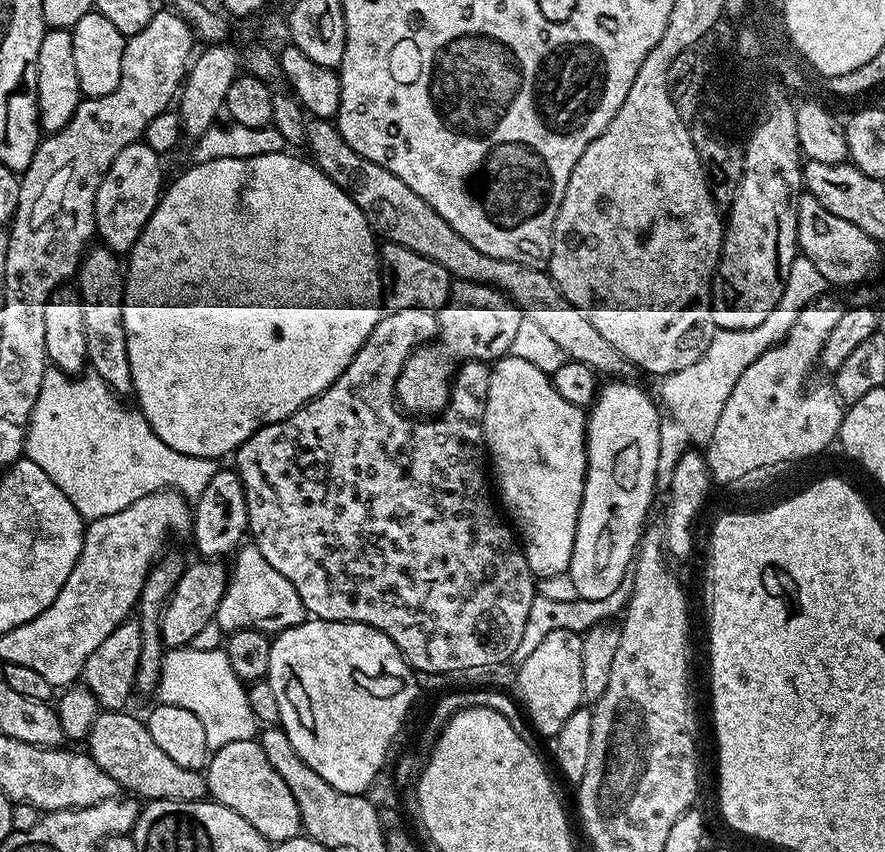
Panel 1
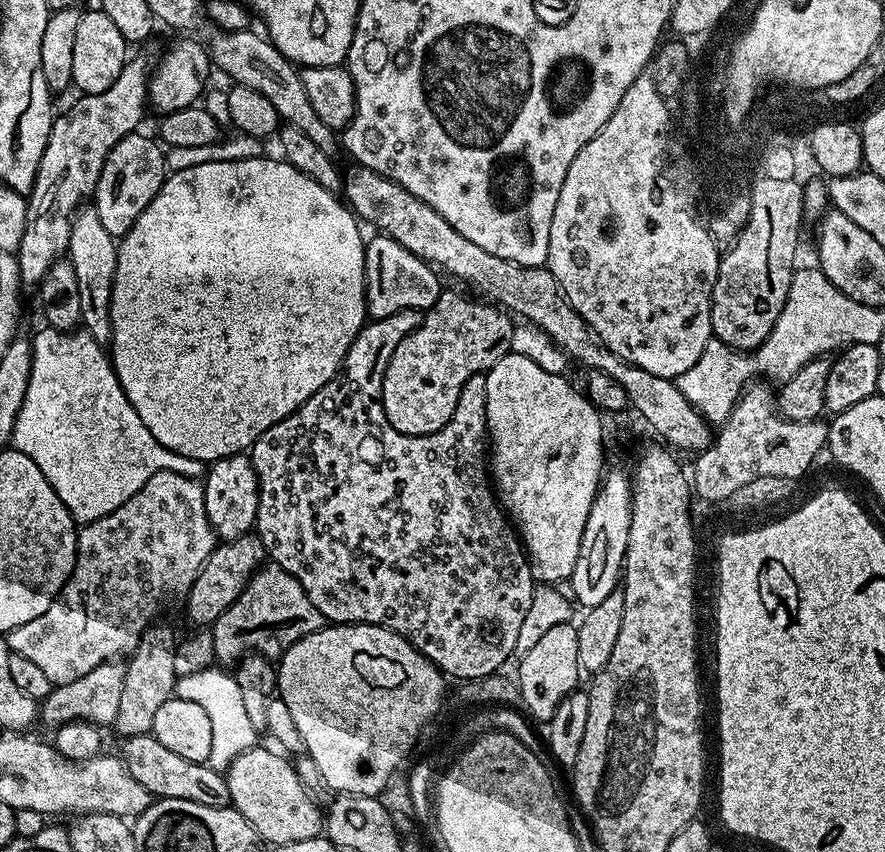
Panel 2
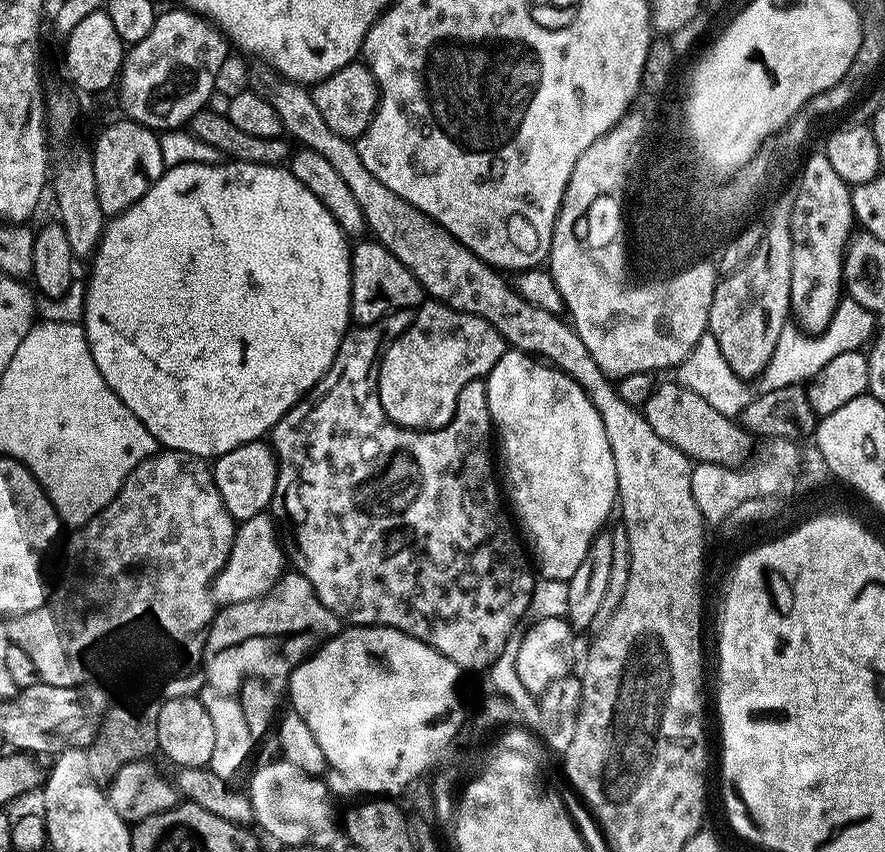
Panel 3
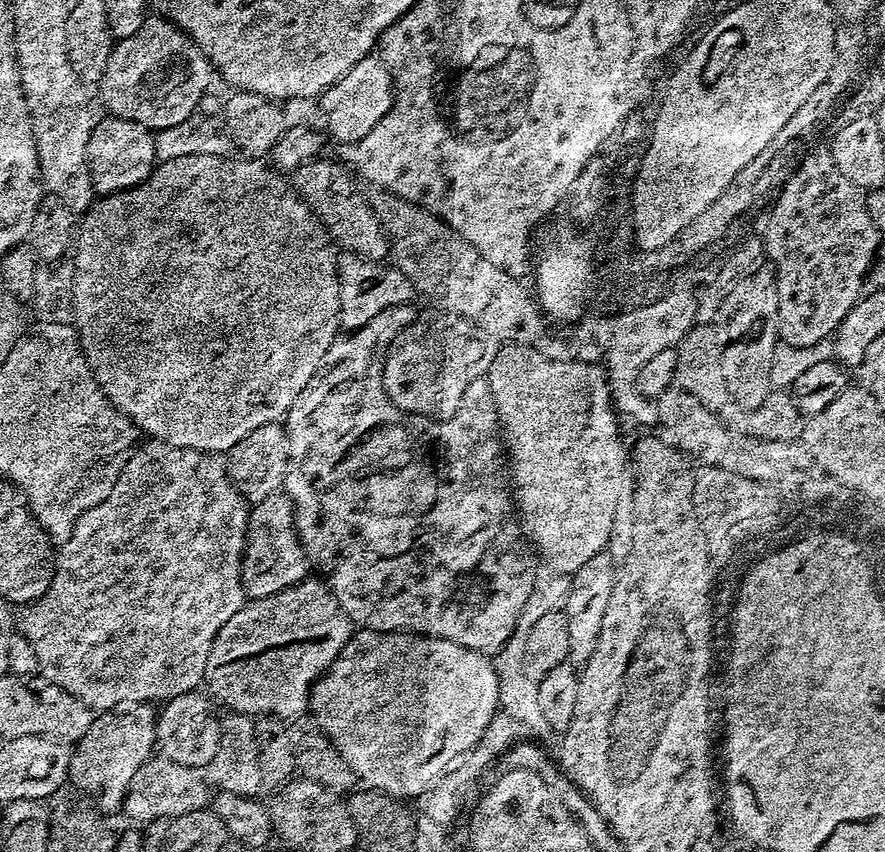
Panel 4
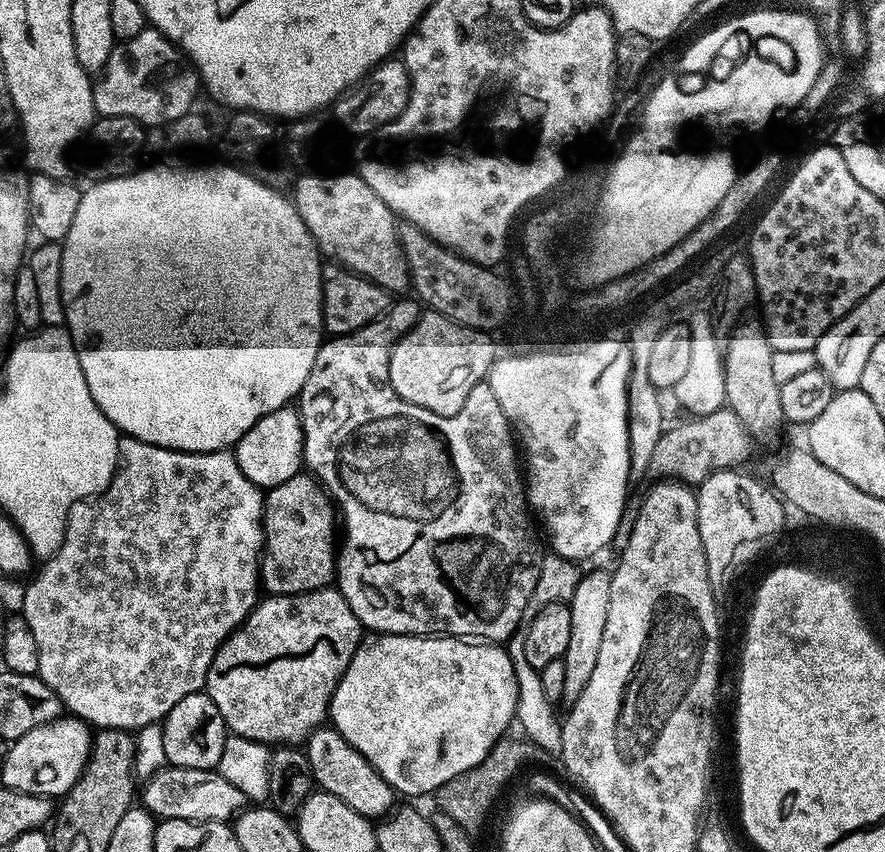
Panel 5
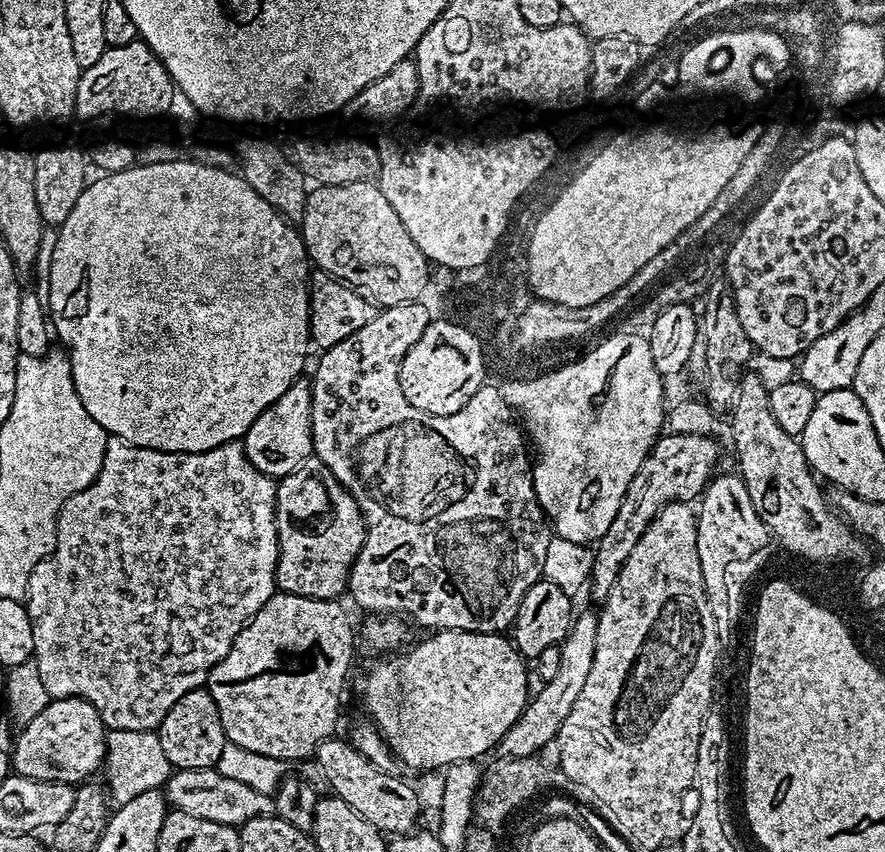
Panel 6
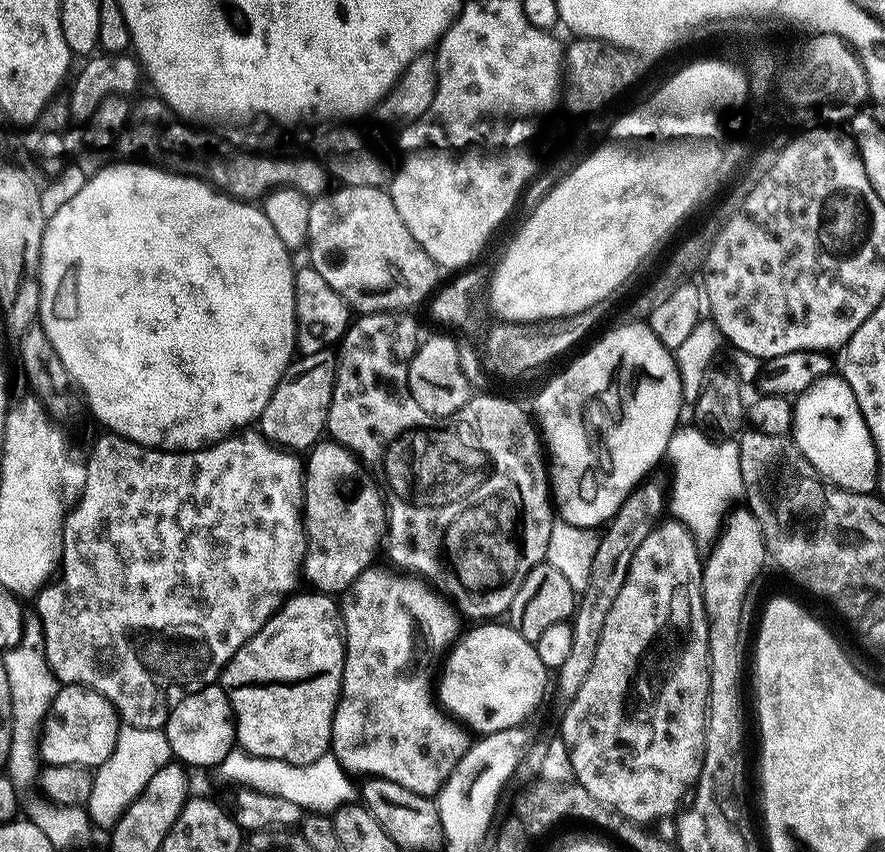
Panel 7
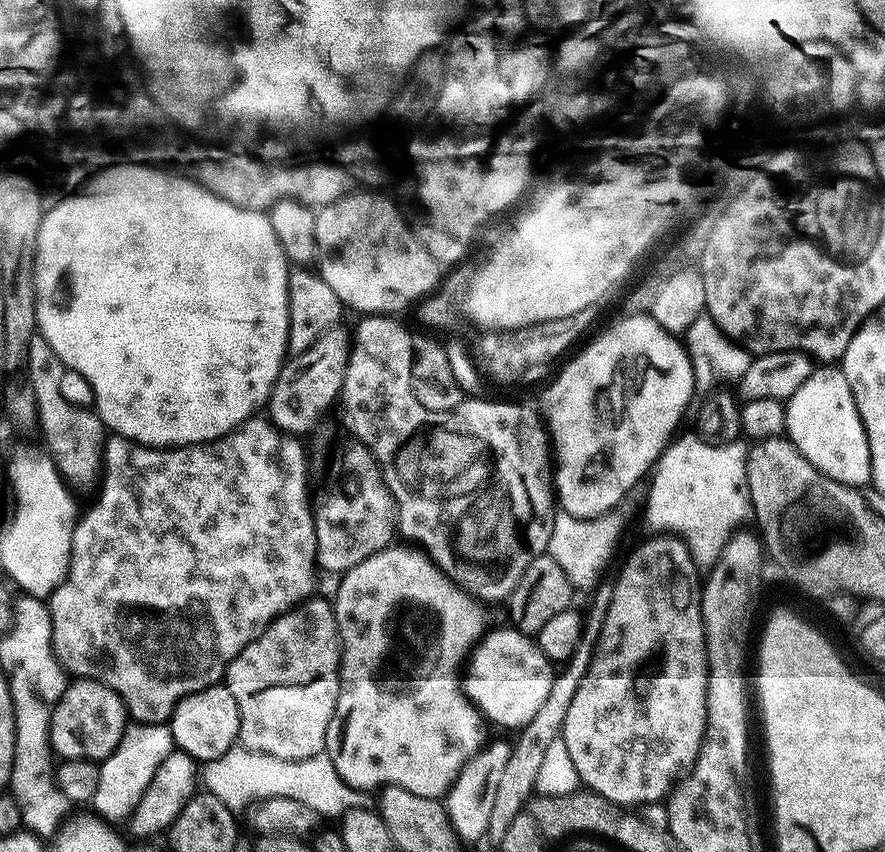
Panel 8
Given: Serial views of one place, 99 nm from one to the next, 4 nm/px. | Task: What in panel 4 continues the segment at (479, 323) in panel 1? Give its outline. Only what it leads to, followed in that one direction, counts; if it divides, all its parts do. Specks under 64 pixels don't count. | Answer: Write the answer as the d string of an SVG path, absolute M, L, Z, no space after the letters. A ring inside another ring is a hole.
M427 311L417 314L414 322L410 322L410 326L406 326L406 330L402 330L388 347L388 357L384 360L384 389L390 402L403 412L431 416L433 420L449 420L459 410L466 386L481 379L492 367L498 344L490 334L486 334L486 330L478 330L478 326L466 318L452 316L449 312Z

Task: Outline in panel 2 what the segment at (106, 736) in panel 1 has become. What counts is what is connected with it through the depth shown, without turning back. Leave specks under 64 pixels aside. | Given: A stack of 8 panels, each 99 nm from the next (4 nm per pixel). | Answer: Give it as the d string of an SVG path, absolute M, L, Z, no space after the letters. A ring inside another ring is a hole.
M129 736L123 741L124 752L122 759L126 770L134 774L142 786L151 792L153 797L165 800L166 798L182 798L186 802L198 802L202 806L214 806L226 808L232 803L230 798L230 786L225 773L215 772L207 762L199 764L174 754L174 750L166 750L162 742L158 742L155 736Z

